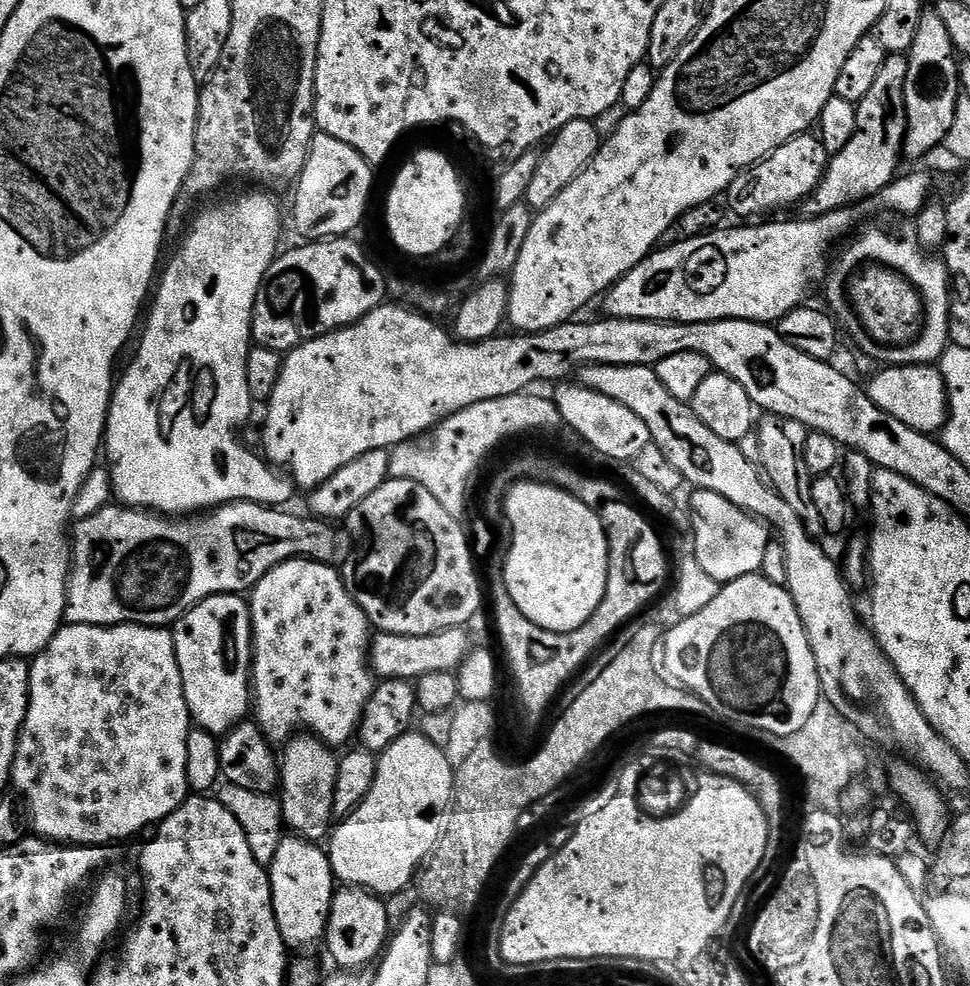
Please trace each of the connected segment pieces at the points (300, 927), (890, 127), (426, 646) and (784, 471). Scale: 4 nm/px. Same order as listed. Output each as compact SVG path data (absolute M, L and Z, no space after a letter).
M285 834L280 837L278 850L267 870L272 887L274 918L285 945L292 950L308 948L316 943L319 945L324 939L332 898L338 888L327 851L319 843L302 840L295 834Z
M892 54L885 59L882 70L874 82L874 87L856 105L856 117L858 126L854 138L846 146L842 146L840 152L835 153L828 161L828 168L824 172L822 182L816 188L815 193L808 197L802 205L803 215L815 218L821 212L833 212L839 208L859 205L859 200L868 200L879 197L881 190L897 179L896 167L902 161L904 151L904 134L906 132L906 70L908 69L908 57L904 54Z
M451 628L421 636L403 636L402 634L381 632L373 635L370 640L370 667L381 681L415 682L426 674L456 672L473 647L472 640L466 633L464 628Z
M764 414L759 417L758 423L755 425L754 441L756 440L757 446L760 447L758 464L763 475L771 484L772 489L784 499L786 506L790 506L790 510L794 510L794 514L798 514L798 518L804 523L807 532L812 534L815 533L815 528L821 527L821 523L818 518L818 510L814 510L814 494L812 493L814 477L806 470L804 461L804 447L809 431L809 428L802 426L802 422Z

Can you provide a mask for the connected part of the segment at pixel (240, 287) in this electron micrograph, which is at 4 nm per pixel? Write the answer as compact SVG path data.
M264 190L248 191L252 192L197 214L192 229L159 273L151 301L152 313L136 348L136 357L124 377L115 381L102 456L108 459L113 497L121 505L184 518L221 504L268 502L271 496L294 492L287 475L274 470L267 459L256 457L236 441L236 431L247 422L254 407L250 386L246 386L246 358L254 344L252 311L266 270L278 255L276 243L280 240L280 208L272 197L275 195Z

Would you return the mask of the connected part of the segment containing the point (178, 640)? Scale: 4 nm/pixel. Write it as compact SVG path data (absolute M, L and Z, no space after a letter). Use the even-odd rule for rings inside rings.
M225 594L223 596L208 596L201 604L196 604L190 611L184 613L170 628L176 647L178 670L182 670L182 686L186 694L186 706L190 710L195 727L204 728L211 736L223 737L224 733L231 732L235 724L239 724L250 712L250 669L252 666L252 619L248 613L248 601L240 594Z

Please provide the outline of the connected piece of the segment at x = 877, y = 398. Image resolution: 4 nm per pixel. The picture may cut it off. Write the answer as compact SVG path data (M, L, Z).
M906 364L903 366L884 366L867 381L868 397L890 418L906 422L910 430L936 434L944 427L948 417L948 395L945 392L944 378L939 367L931 364Z

